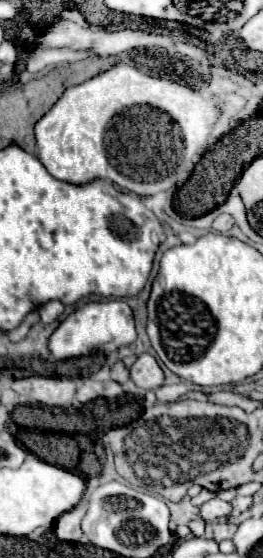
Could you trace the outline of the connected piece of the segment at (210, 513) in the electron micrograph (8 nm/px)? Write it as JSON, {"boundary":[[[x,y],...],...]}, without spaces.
{"boundary":[[[217,496],[199,506],[199,518],[203,518],[205,522],[213,522],[215,518],[223,518],[223,516],[229,516],[229,514],[231,514],[231,504],[223,502]]]}

